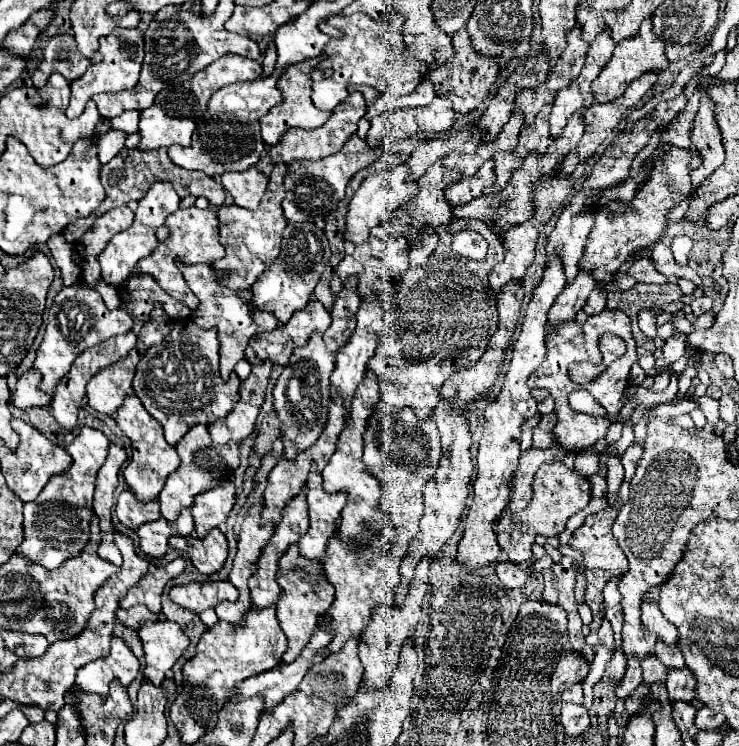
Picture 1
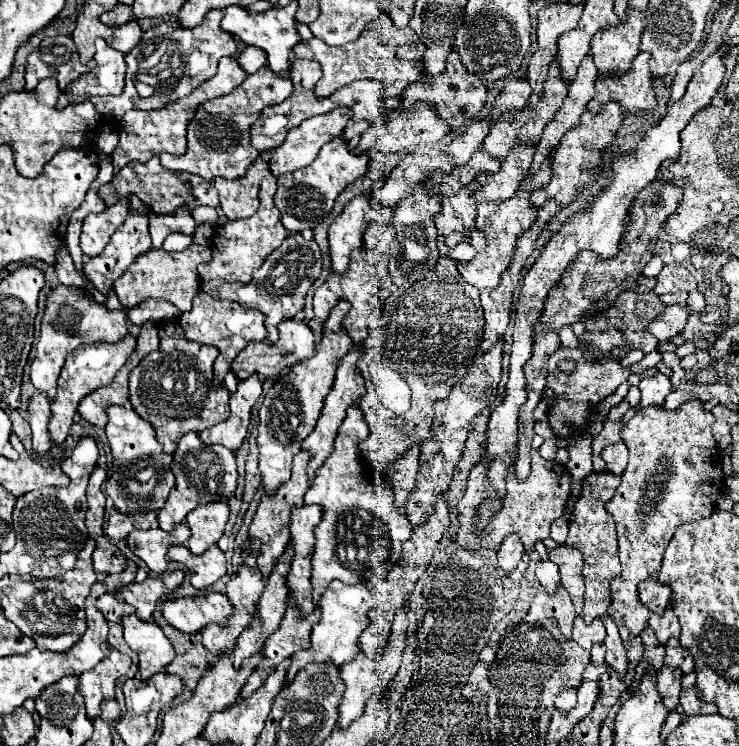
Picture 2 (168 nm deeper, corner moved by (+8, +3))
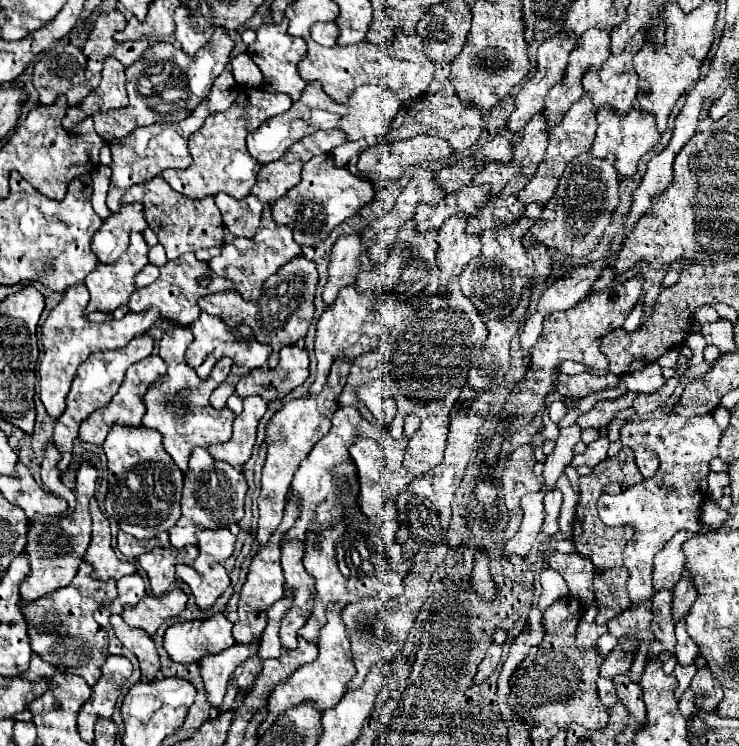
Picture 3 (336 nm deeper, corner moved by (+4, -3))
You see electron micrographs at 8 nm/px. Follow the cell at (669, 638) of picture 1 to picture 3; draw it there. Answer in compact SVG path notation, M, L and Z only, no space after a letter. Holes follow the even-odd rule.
M701 525L697 533L691 531L679 531L661 551L655 555L655 569L653 569L653 587L659 589L673 589L675 581L679 581L679 573L685 569L685 555L683 555L683 543L695 535L711 533L713 527Z

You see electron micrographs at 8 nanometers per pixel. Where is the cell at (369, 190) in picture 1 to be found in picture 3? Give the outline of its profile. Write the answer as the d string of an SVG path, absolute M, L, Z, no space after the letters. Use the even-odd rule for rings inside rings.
M359 235L351 237L339 237L333 253L331 253L331 263L329 263L329 279L323 289L323 303L331 305L337 297L337 293L343 287L349 287L355 283L357 273L363 269L363 245Z

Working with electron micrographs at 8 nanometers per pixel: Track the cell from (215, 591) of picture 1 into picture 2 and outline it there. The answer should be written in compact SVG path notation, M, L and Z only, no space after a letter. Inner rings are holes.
M207 593L199 597L179 597L179 599L167 599L163 601L163 615L165 619L185 631L185 633L197 633L201 627L205 627L211 621L225 623L225 619L231 615L231 601L223 593Z

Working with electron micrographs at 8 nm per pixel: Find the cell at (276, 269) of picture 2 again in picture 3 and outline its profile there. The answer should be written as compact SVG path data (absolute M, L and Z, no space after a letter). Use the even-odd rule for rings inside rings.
M303 255L295 257L279 269L279 273L271 275L261 289L255 291L255 297L245 301L239 293L215 293L199 299L201 311L209 315L219 315L227 329L239 329L241 337L253 337L259 343L267 343L273 347L273 355L269 357L269 367L273 369L279 361L279 349L283 345L293 345L307 335L307 329L313 321L313 297L317 285L317 269L313 261L307 261Z

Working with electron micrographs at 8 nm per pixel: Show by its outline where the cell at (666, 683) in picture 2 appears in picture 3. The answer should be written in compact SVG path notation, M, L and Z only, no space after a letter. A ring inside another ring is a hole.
M677 665L675 667L675 671L673 671L673 675L677 677L677 681L679 681L679 687L677 687L677 697L681 697L683 695L683 691L691 685L691 679L695 677L695 673L697 673L697 667L695 665L687 665L687 667L683 667L683 665Z

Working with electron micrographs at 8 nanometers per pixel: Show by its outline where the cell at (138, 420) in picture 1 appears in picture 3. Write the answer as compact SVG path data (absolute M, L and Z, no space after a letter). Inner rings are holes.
M111 427L103 451L107 455L109 491L105 497L105 513L117 521L117 525L135 539L153 539L163 531L169 531L181 517L181 489L183 473L171 461L169 453L161 445L161 433L137 427L123 429Z

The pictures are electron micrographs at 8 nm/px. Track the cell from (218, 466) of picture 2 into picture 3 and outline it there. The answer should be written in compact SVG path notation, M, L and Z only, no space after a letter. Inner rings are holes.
M195 449L189 461L189 471L185 473L185 487L181 497L183 515L177 525L169 531L171 547L183 549L187 545L197 545L197 531L201 529L221 529L237 525L243 519L243 501L247 493L247 481L243 473L223 461L213 461L207 449Z

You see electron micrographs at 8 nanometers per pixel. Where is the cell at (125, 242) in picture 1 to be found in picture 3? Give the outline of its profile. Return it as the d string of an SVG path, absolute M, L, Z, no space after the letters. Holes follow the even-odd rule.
M131 233L131 243L127 247L127 251L119 257L117 263L111 263L111 265L103 265L99 263L95 267L95 271L91 271L87 277L85 277L85 287L89 289L89 305L87 305L87 313L93 313L93 311L101 311L101 313L113 313L119 305L127 305L129 303L129 297L131 293L135 291L135 275L149 263L147 261L147 253L149 253L149 247L143 239L141 233Z

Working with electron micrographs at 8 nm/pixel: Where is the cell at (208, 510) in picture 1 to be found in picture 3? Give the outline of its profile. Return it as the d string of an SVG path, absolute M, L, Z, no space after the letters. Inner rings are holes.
M219 529L215 533L199 533L199 551L209 555L213 561L223 563L227 557L233 555L235 549L235 535L229 529Z

